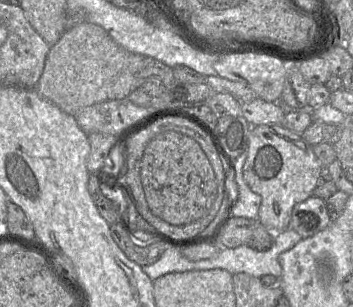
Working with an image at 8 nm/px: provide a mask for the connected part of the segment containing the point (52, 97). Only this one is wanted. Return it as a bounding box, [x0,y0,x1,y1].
[35,22,176,116]

